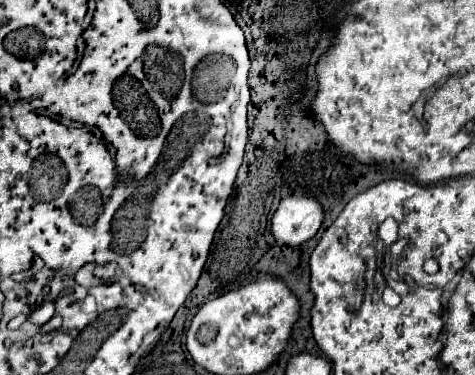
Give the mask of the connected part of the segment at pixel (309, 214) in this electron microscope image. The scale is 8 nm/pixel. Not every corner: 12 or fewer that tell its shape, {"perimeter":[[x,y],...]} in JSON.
{"perimeter":[[307,196],[281,200],[273,238],[299,246],[321,226],[321,204]]}

